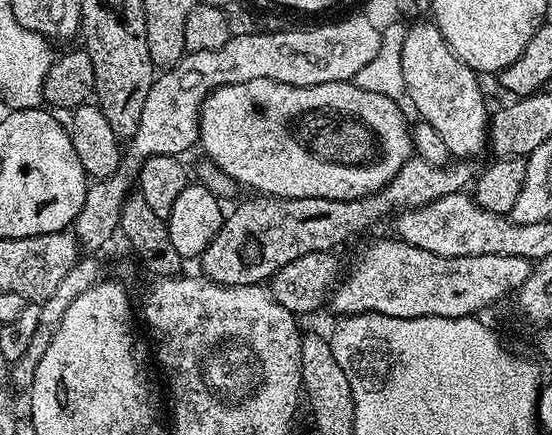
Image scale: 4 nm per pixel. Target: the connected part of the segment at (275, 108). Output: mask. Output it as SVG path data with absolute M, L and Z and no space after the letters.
M269 79L214 89L199 112L199 145L232 181L268 197L320 197L348 201L385 187L413 156L411 129L394 97L361 91L354 80L320 85L286 85Z

